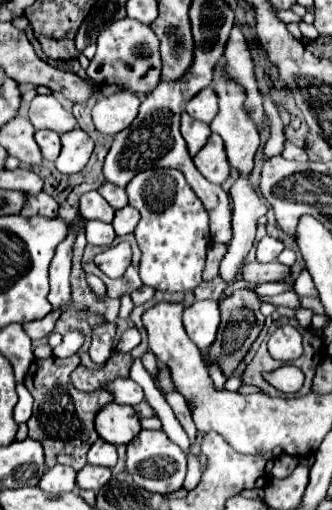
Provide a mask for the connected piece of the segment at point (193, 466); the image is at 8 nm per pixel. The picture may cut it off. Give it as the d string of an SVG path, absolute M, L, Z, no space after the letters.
M197 434L197 444L195 444L195 448L191 448L191 450L195 450L195 452L189 452L189 470L187 470L187 478L185 478L185 484L183 484L185 490L193 490L193 488L199 484L199 480L201 480L201 470L199 470L197 452L201 450L199 444L201 444L203 436L205 436L205 434Z

